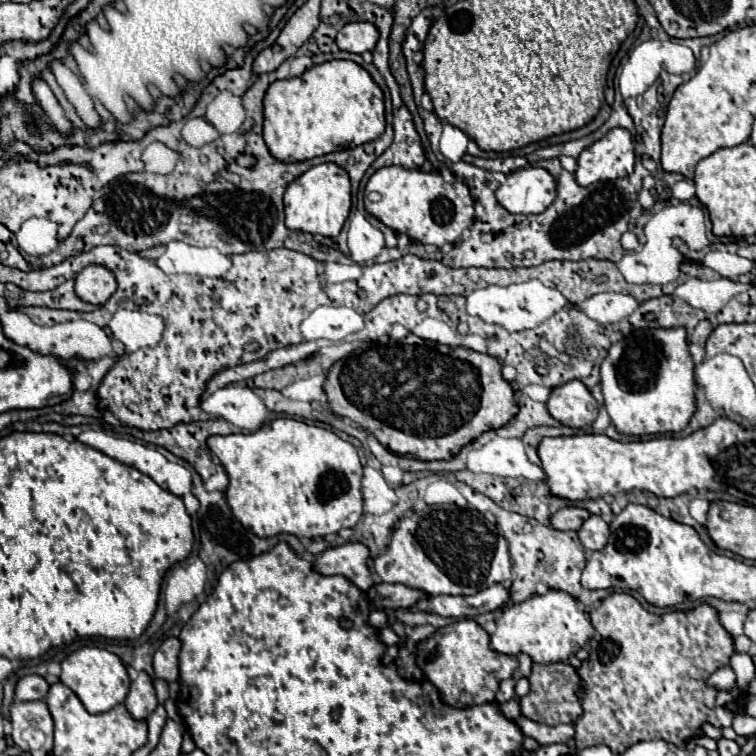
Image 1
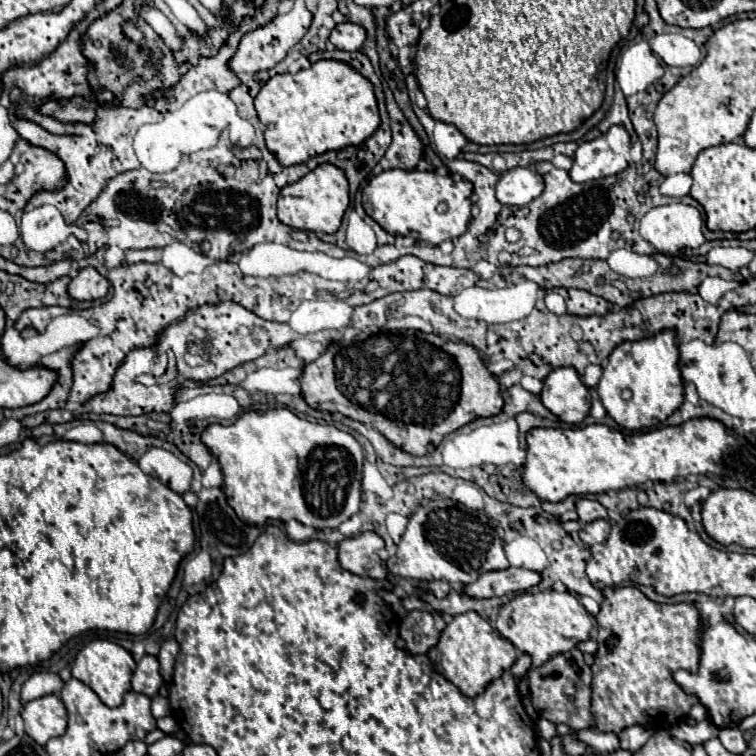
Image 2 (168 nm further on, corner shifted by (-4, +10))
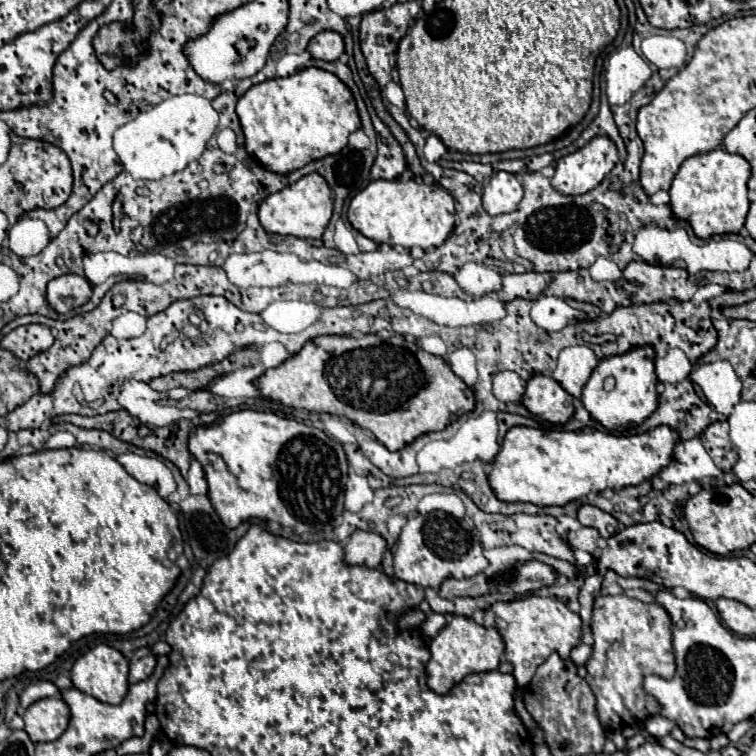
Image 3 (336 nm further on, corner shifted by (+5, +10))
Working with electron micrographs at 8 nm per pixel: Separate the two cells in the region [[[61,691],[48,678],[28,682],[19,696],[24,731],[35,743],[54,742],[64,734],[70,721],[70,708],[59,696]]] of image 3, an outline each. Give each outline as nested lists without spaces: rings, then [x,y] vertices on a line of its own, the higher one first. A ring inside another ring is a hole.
[[[48,678],[40,679],[34,683],[28,682],[27,686],[21,692],[19,696],[19,704],[20,710],[25,710],[34,702],[38,702],[38,700],[42,700],[43,698],[54,698],[59,696],[61,691],[58,689],[57,686]]]
[[[61,696],[43,698],[22,712],[24,731],[35,743],[54,742],[64,734],[70,721],[70,708]]]

